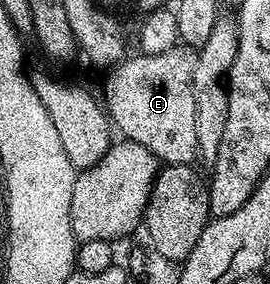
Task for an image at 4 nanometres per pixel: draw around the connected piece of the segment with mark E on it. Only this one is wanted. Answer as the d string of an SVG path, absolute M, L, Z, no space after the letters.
M178 44L172 46L167 52L159 52L158 54L142 54L140 52L134 53L135 56L126 57L124 60L112 67L109 79L105 82L105 98L103 97L104 105L107 107L107 113L111 119L112 125L117 126L122 130L124 137L128 141L135 144L143 144L143 148L147 148L154 156L162 163L170 166L183 166L192 163L197 158L197 141L195 140L195 96L193 95L193 71L192 67L197 64L197 50L194 47Z

